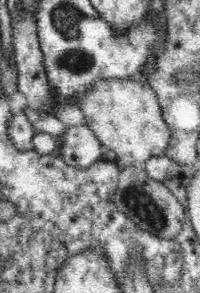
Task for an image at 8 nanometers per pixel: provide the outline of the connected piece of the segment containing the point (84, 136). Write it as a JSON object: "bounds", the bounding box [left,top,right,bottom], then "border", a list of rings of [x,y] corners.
{"bounds":[57,125,109,168],"border":[[[87,125],[67,128],[57,137],[57,142],[65,163],[76,168],[91,167],[99,159],[109,157],[103,153],[104,145]]]}

